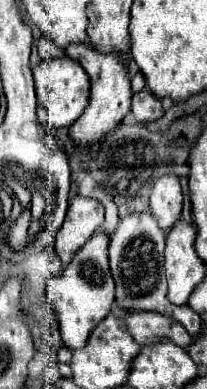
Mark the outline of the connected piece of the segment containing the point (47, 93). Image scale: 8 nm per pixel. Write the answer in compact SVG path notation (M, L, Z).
M63 56L57 60L41 62L37 68L33 68L33 78L35 78L37 100L45 106L45 110L49 114L49 122L55 128L71 126L87 108L87 104L89 104L89 76L75 60Z

